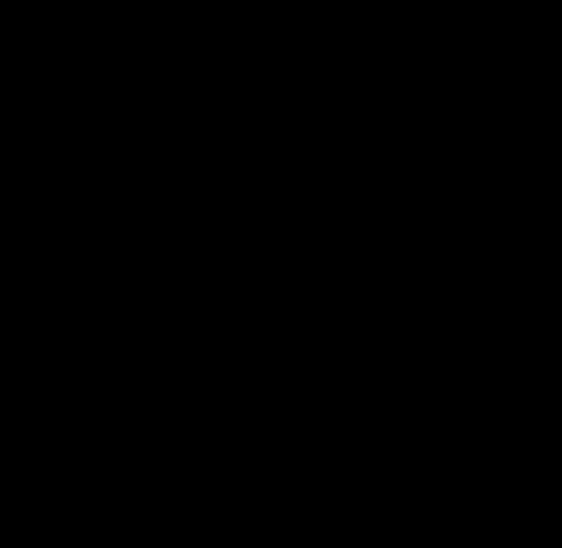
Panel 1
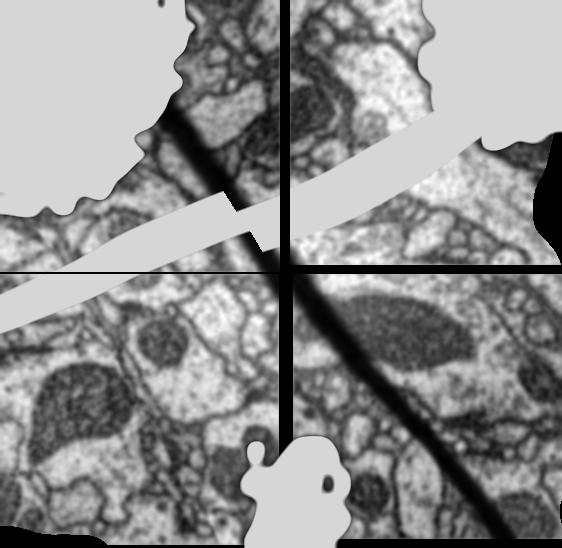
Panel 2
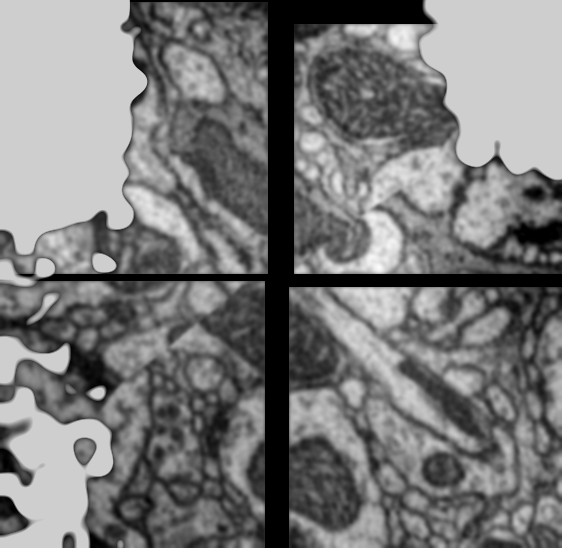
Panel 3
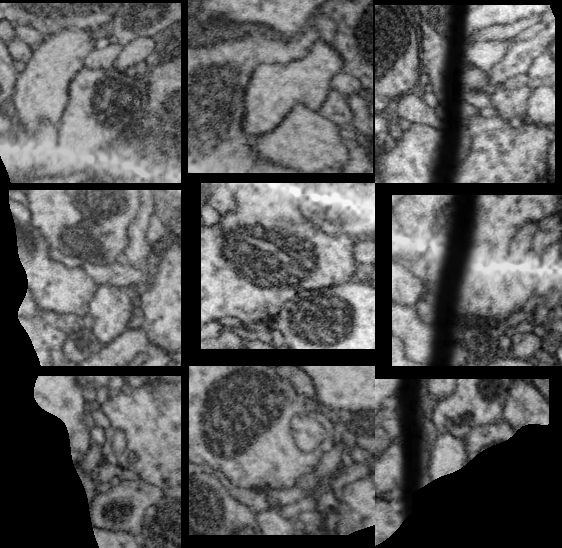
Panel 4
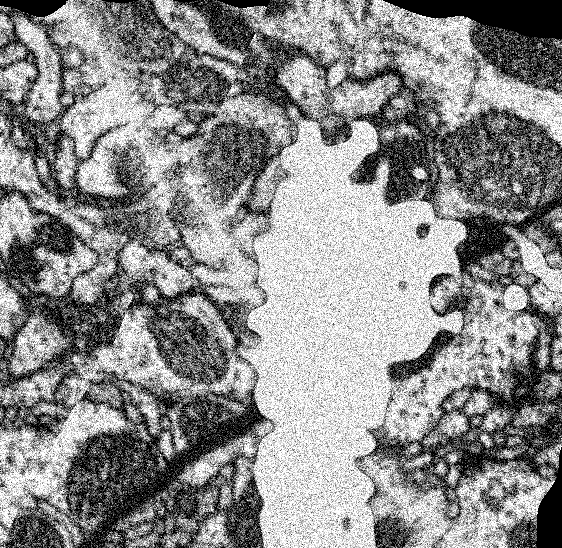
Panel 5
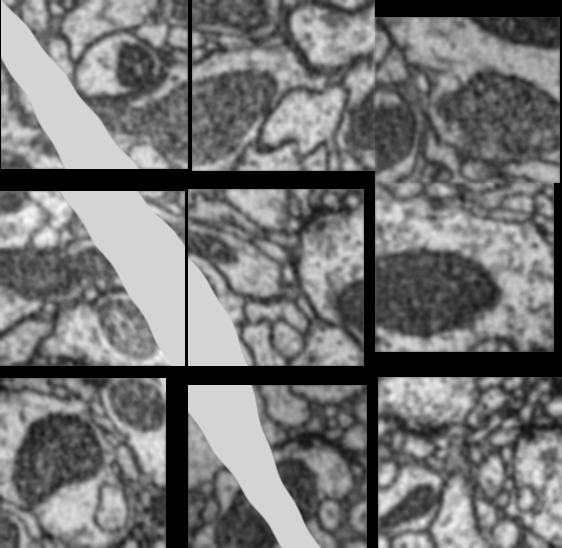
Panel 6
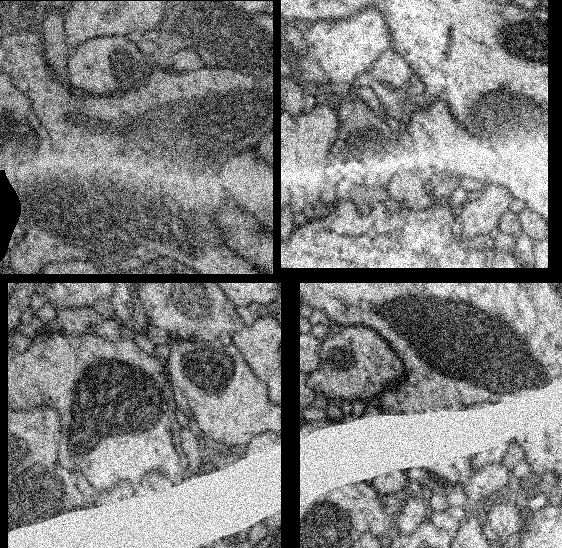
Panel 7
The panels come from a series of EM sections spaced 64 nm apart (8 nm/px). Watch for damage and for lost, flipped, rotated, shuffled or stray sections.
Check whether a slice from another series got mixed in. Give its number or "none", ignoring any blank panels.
3

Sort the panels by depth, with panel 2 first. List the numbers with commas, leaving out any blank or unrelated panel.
2, 7, 6, 5, 4

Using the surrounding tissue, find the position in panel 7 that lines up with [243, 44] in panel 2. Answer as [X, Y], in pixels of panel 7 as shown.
[313, 62]

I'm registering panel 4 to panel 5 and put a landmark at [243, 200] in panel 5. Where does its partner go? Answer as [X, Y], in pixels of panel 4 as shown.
[247, 120]

